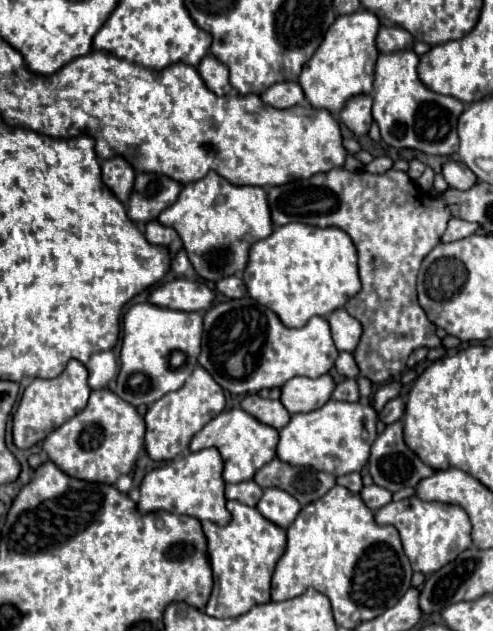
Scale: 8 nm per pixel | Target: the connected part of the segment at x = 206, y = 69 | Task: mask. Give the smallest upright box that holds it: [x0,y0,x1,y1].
[197,54,233,96]

